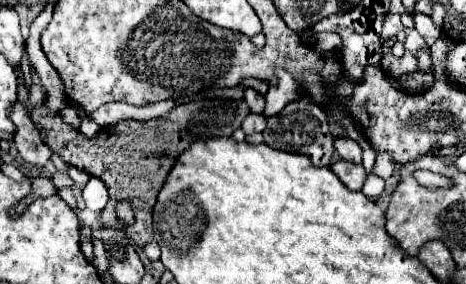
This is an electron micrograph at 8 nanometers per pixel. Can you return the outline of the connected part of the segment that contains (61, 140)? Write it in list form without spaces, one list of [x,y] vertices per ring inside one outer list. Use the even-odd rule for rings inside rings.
[[[194,100],[180,106],[174,106],[168,114],[140,122],[140,120],[122,120],[122,126],[102,128],[98,136],[84,138],[78,130],[72,130],[56,112],[50,112],[44,104],[32,110],[32,120],[38,128],[44,128],[42,142],[48,144],[64,162],[74,164],[86,170],[90,176],[100,178],[110,192],[110,202],[102,210],[100,220],[110,228],[120,228],[126,236],[142,248],[154,236],[152,230],[152,208],[156,204],[156,196],[176,162],[176,156],[186,150],[194,140],[206,140],[214,136],[232,136],[236,128],[242,126],[242,120],[250,114],[248,104],[244,100]],[[130,200],[134,208],[136,222],[134,226],[124,228],[114,212],[116,202]]]

